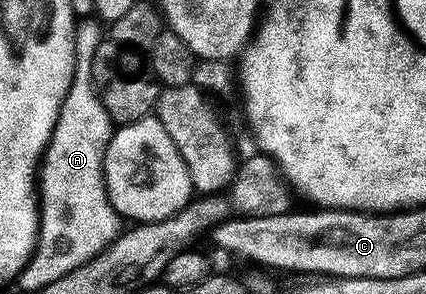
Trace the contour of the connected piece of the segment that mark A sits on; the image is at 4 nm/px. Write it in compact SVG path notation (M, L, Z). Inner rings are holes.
M96 17L81 18L76 24L76 72L38 171L42 223L52 234L52 255L60 262L54 269L56 275L65 275L70 270L69 264L85 263L106 250L122 230L121 216L112 208L104 185L104 154L114 124L92 82L94 49L102 42L100 27L101 20ZM76 242L80 242L80 247ZM67 259L69 264L64 264Z

